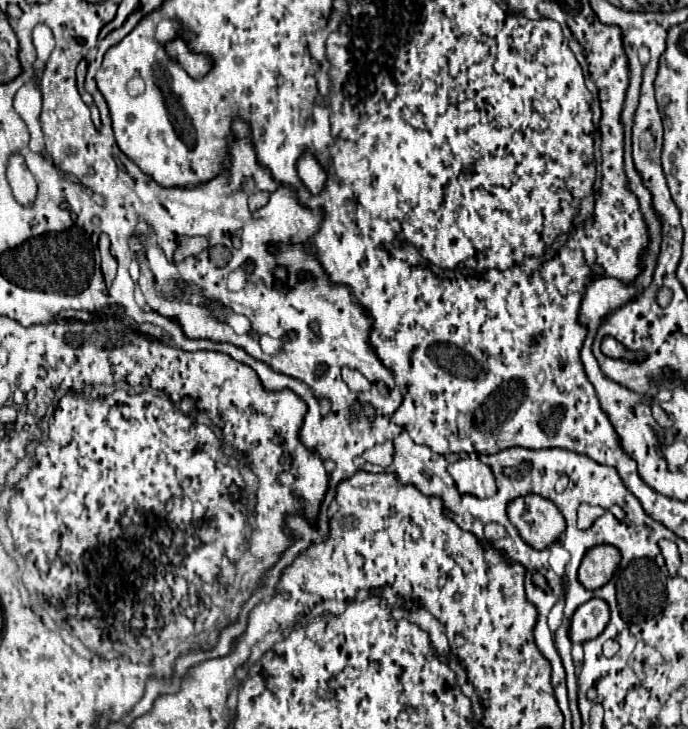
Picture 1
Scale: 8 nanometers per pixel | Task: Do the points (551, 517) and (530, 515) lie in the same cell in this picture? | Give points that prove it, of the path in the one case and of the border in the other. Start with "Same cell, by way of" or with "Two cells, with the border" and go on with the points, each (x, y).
Same cell, by way of (544, 524)

